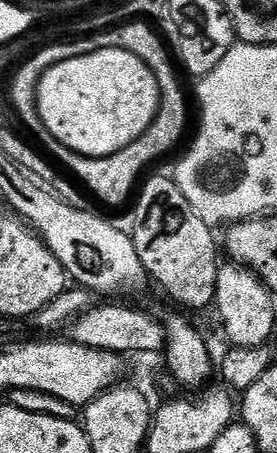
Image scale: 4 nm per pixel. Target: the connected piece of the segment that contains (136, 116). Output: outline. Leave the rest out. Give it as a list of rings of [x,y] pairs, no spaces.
[[[120,48],[91,50],[48,68],[48,72],[44,72],[38,81],[36,93],[38,115],[44,128],[48,128],[48,132],[52,132],[52,136],[60,140],[60,144],[86,158],[112,156],[120,152],[120,148],[128,148],[132,140],[144,136],[144,132],[158,115],[161,100],[152,68],[148,68],[148,64],[140,60],[140,56],[132,56],[132,52],[124,52]]]

